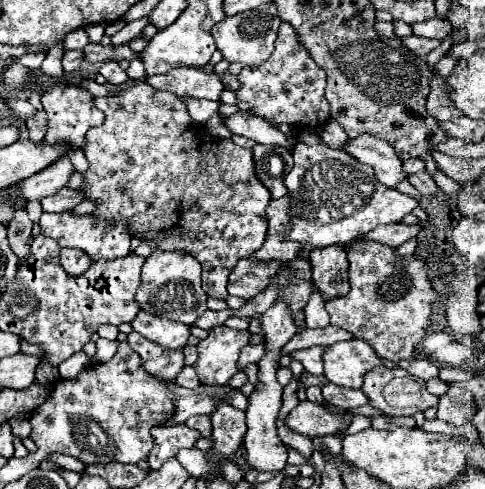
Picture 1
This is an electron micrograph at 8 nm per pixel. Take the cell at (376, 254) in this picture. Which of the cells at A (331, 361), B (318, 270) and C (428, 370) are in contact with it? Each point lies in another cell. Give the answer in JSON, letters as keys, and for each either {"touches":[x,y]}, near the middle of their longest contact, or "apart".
{"A":{"touches":[370,344]},"B":{"touches":[347,277]},"C":{"touches":[406,359]}}

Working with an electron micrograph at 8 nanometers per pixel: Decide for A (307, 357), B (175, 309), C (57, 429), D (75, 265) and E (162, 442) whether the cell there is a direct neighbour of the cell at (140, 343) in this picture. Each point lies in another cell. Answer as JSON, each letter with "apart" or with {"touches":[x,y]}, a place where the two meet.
{"A":"apart","B":"apart","C":{"touches":[143,363]},"D":"apart","E":"apart"}

